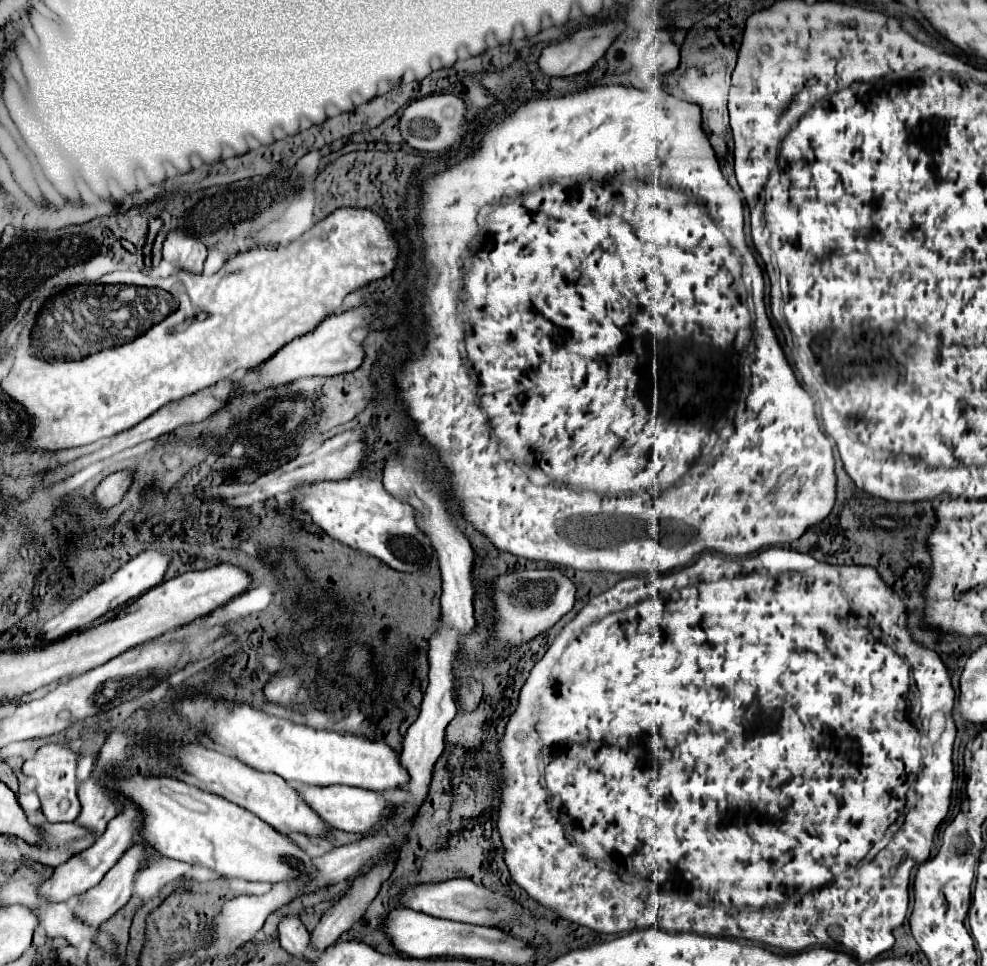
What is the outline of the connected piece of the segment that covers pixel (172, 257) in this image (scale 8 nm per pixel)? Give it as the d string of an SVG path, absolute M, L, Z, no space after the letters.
M170 231L164 241L162 253L166 261L176 261L182 269L200 273L206 259L206 245L202 245L200 239L186 235L184 231Z

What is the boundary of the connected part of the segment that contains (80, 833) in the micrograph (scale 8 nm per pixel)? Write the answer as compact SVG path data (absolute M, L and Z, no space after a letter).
M42 823L40 827L46 837L46 845L42 847L32 847L16 837L8 837L8 839L16 843L26 857L50 867L58 867L66 863L66 859L70 859L78 851L92 847L94 841L98 839L98 835L80 827L78 823Z

